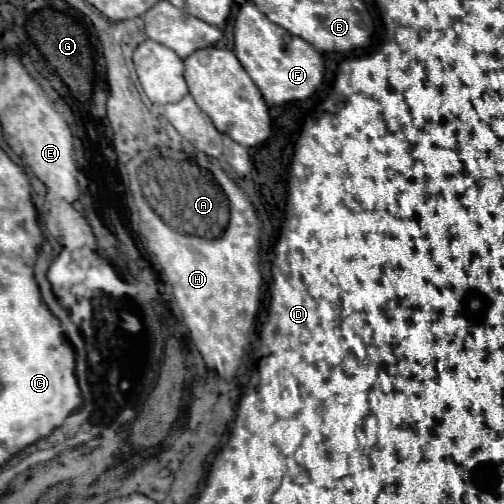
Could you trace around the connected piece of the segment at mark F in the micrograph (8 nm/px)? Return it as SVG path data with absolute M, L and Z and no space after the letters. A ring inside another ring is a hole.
M244 3L234 21L234 55L262 91L268 105L302 101L316 93L324 79L324 57L304 39L272 23L254 3Z

